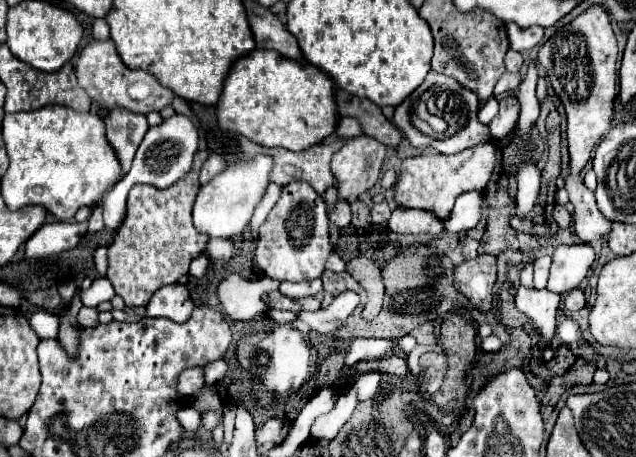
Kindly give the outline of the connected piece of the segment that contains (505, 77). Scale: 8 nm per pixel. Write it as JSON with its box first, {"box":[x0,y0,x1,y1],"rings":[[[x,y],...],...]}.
{"box":[495,71,521,95],"rings":[[[505,71],[505,73],[501,75],[501,79],[497,81],[497,85],[495,85],[495,95],[503,95],[503,93],[515,89],[515,87],[519,85],[519,81],[521,81],[519,73],[507,73],[507,71]]]}

